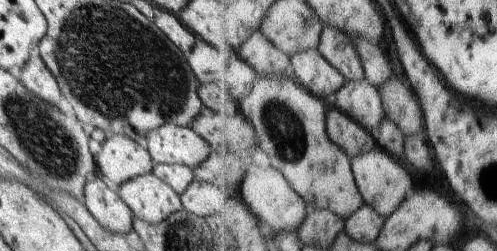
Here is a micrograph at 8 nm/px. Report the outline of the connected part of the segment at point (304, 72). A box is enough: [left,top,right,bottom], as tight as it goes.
[293,48,350,98]

